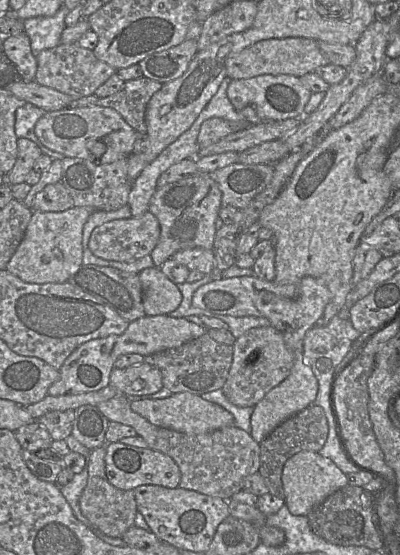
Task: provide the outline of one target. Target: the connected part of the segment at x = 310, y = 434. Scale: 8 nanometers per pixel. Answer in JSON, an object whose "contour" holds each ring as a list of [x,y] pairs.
{"contour":[[[313,404],[285,420],[259,443],[259,473],[269,489],[269,494],[285,500],[282,483],[282,473],[285,463],[289,458],[301,451],[319,452],[326,443],[328,433],[329,425],[323,408]]]}

